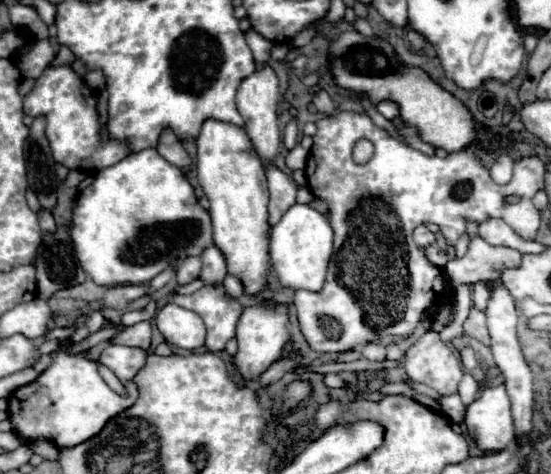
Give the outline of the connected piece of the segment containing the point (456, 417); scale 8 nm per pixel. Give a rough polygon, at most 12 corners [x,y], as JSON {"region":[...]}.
{"region":[[448,395],[438,399],[442,413],[452,423],[464,419],[466,405],[460,395]]}

